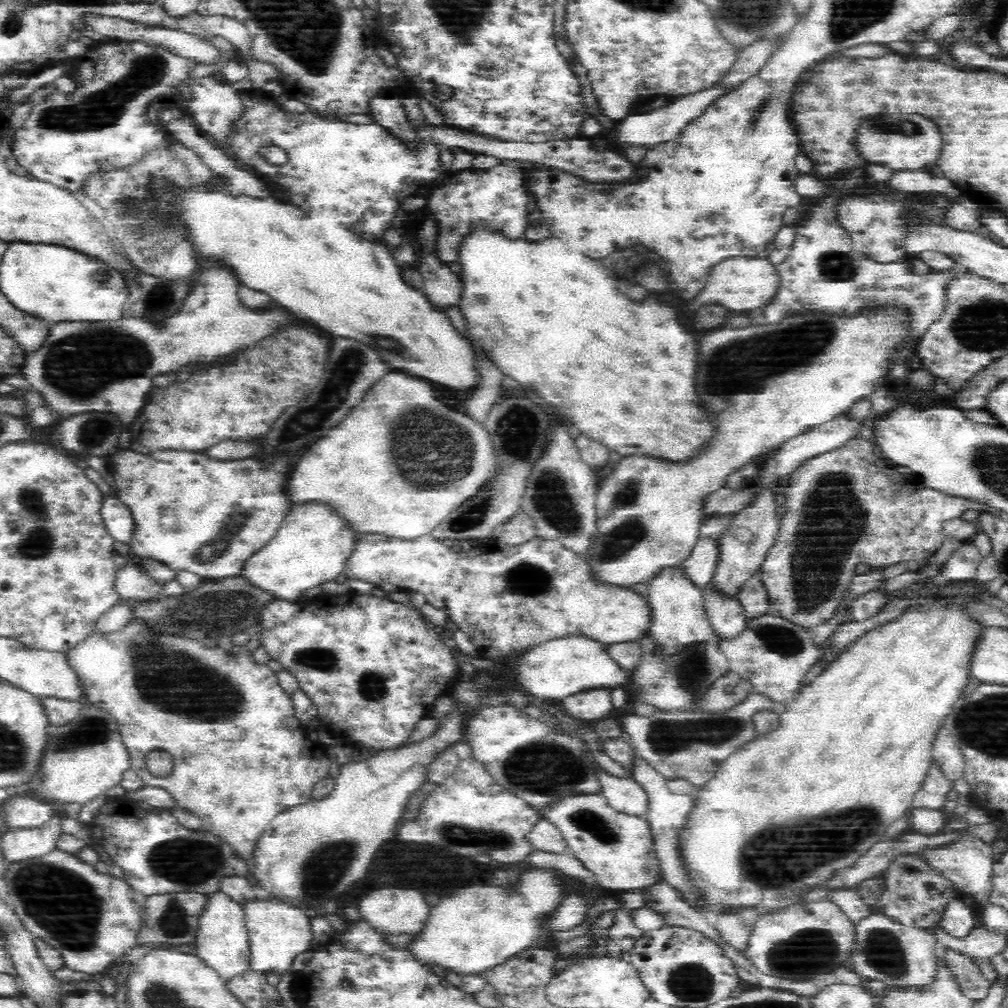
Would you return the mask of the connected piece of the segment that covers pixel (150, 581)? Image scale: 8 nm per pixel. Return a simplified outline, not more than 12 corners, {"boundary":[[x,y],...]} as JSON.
{"boundary":[[131,562],[118,568],[115,589],[124,598],[151,601],[164,592]]}

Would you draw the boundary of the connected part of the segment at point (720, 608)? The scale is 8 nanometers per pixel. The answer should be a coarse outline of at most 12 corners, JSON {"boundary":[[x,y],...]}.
{"boundary":[[704,593],[715,639],[732,643],[748,620],[736,598]]}

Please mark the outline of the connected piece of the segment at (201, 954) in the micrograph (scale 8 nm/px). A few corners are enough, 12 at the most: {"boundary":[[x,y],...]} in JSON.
{"boundary":[[210,896],[196,955],[221,978],[248,972],[244,910]]}

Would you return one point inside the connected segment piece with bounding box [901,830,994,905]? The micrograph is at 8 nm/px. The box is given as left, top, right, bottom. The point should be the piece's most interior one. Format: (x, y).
(966, 863)

